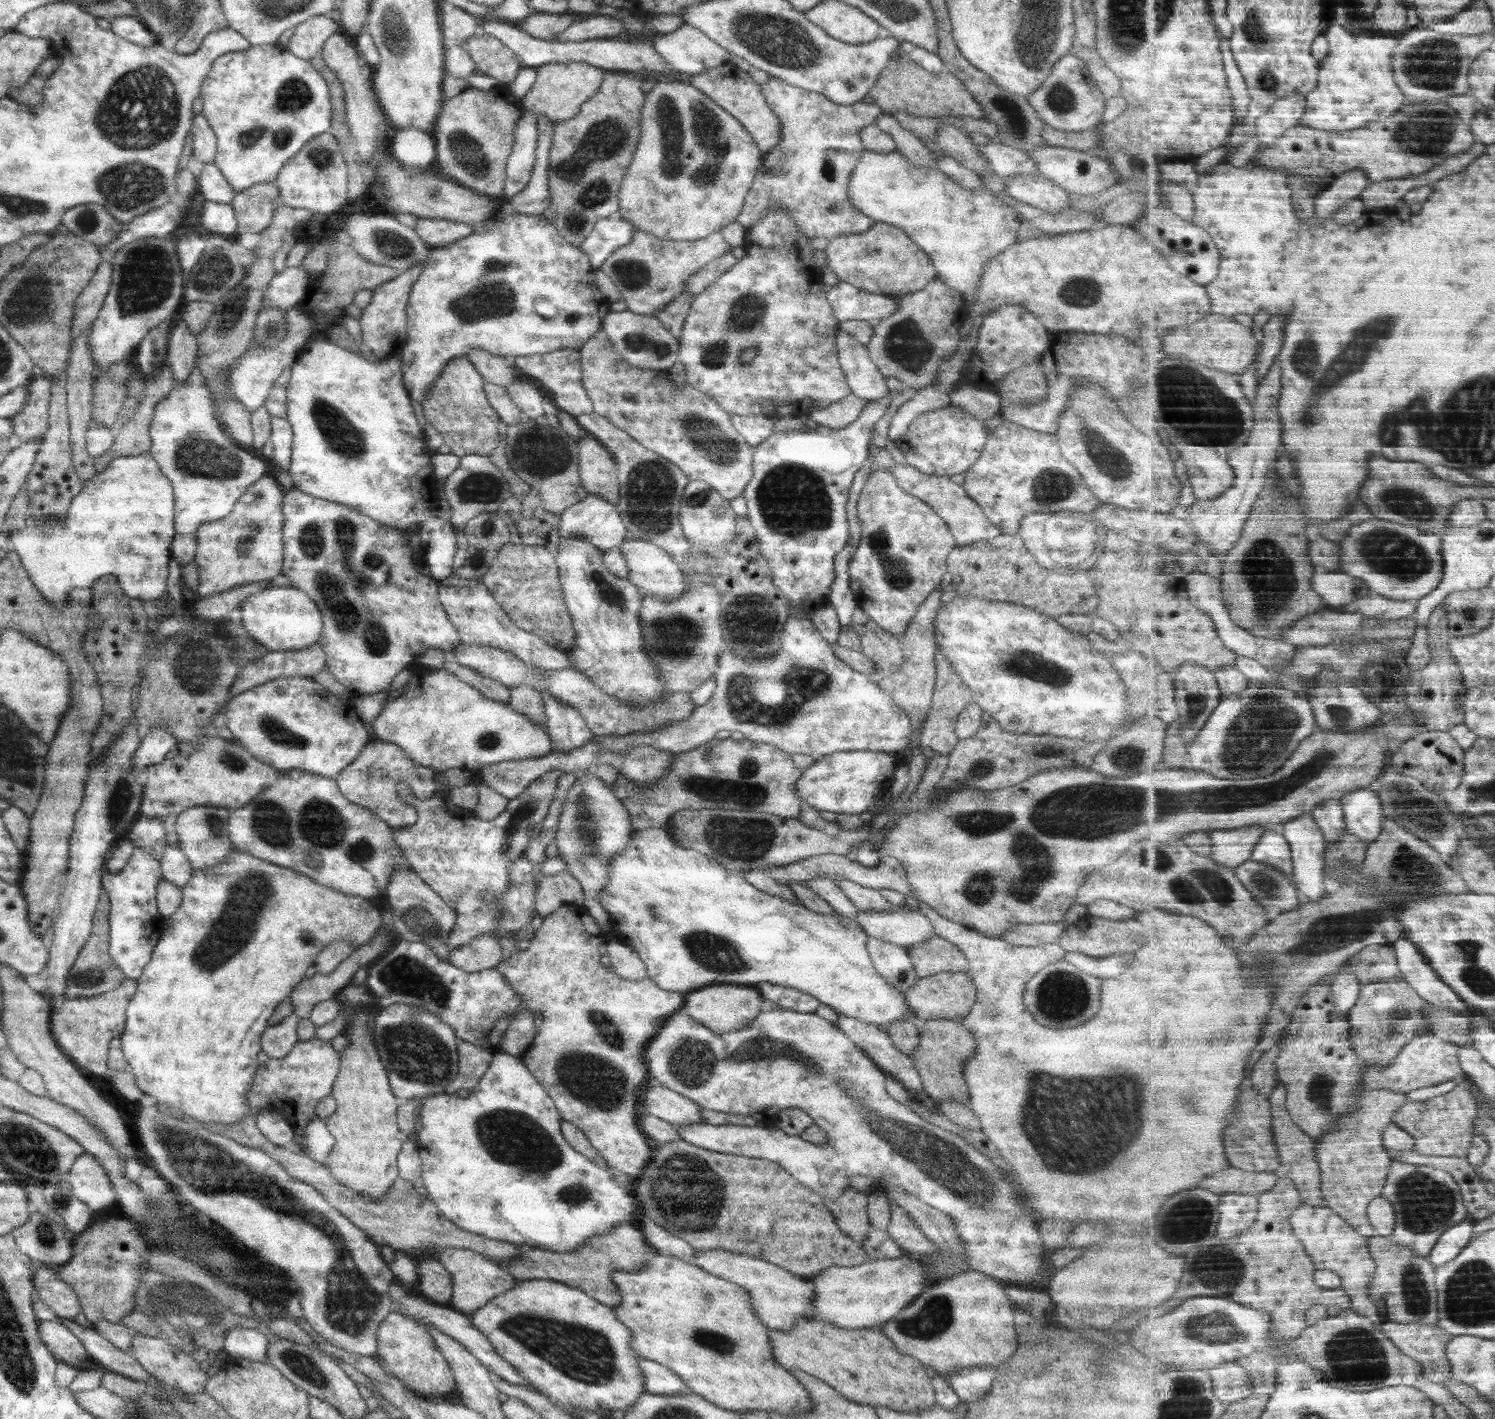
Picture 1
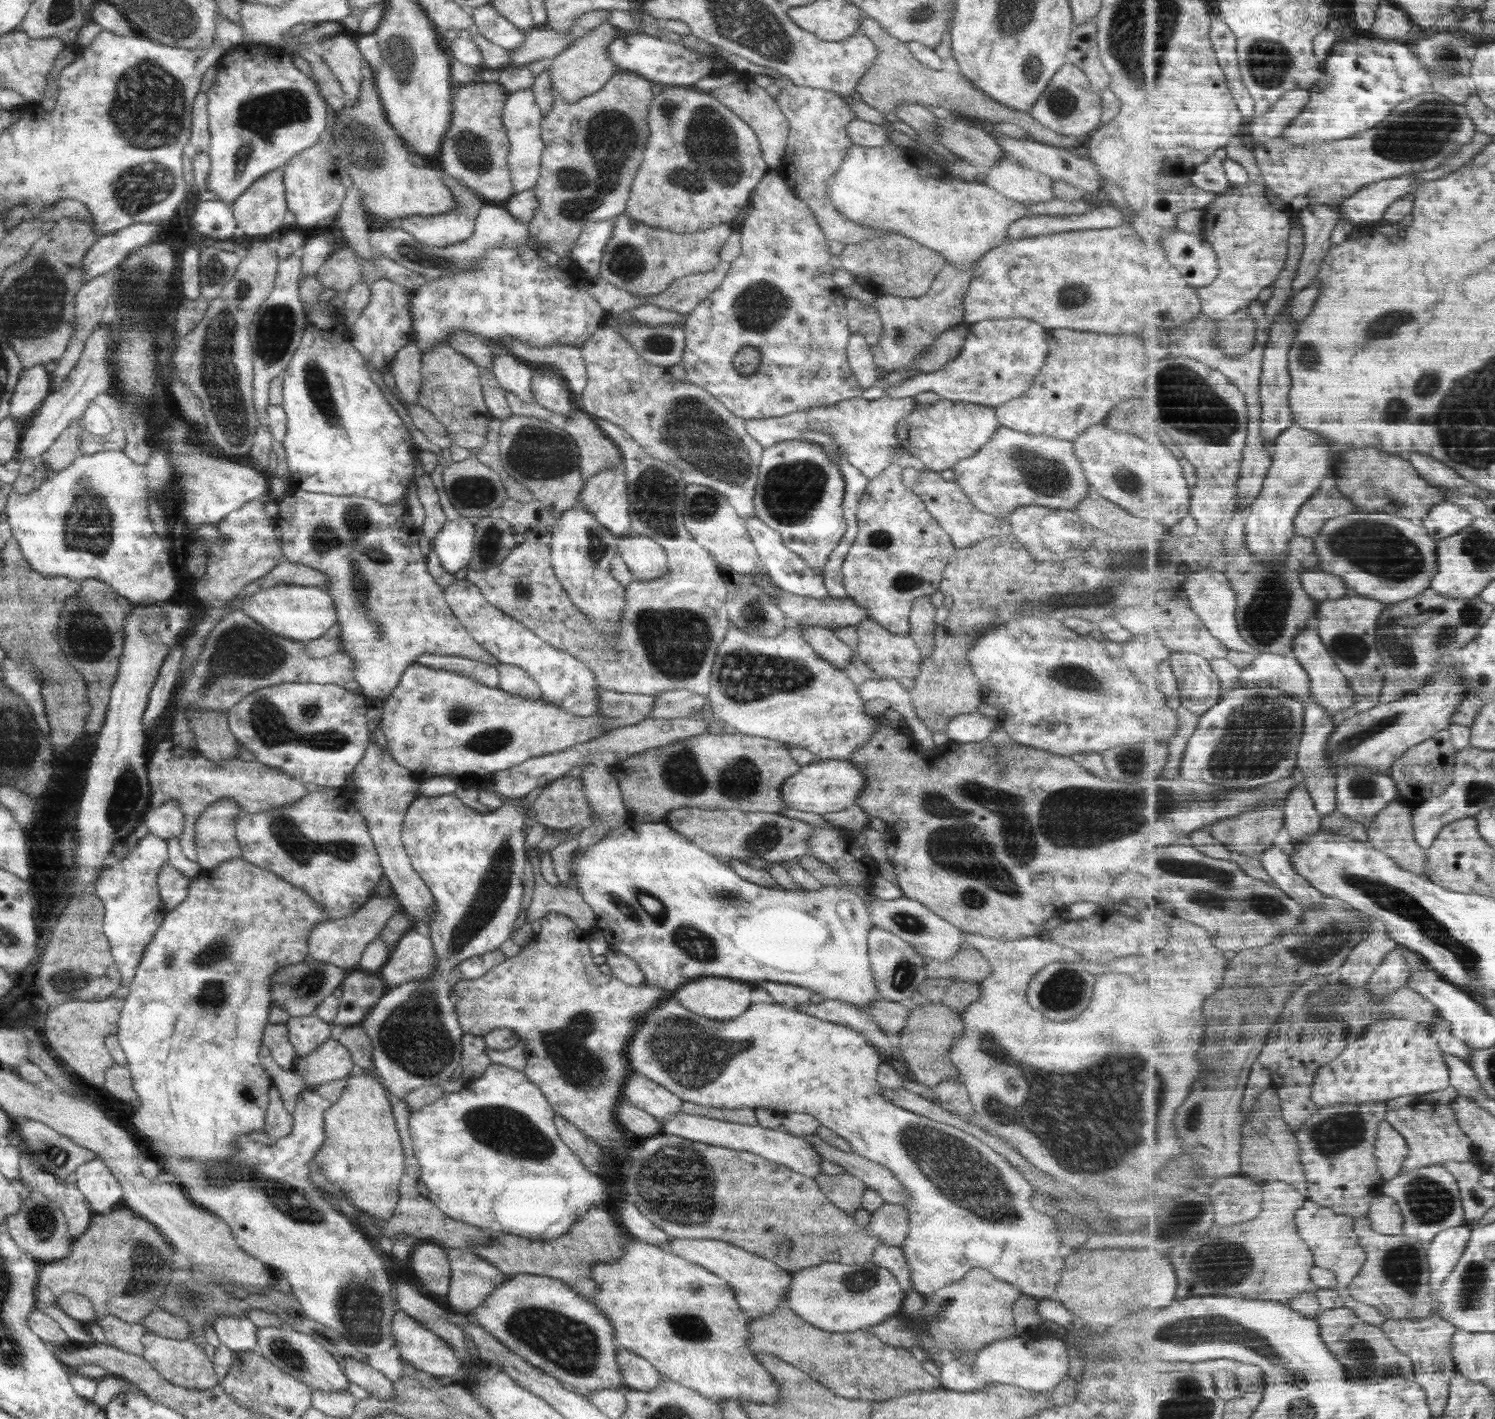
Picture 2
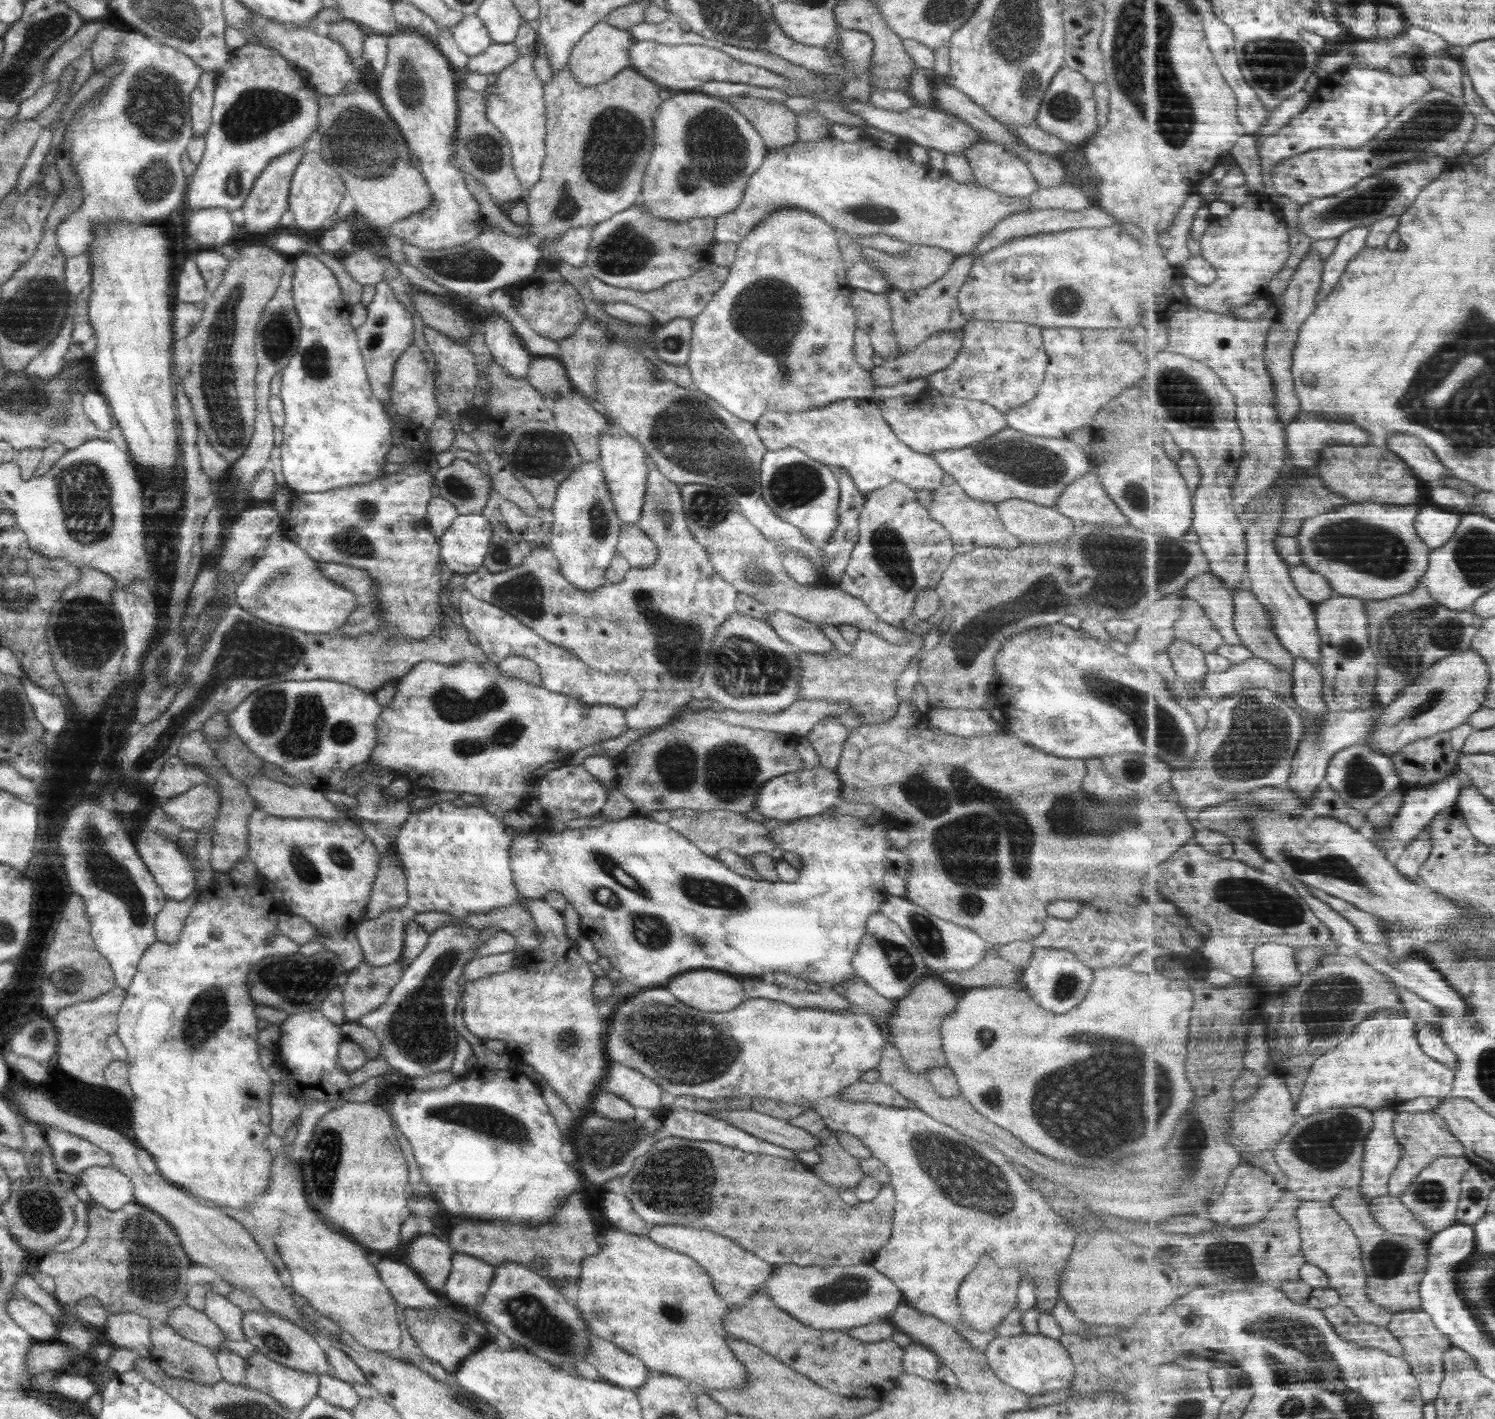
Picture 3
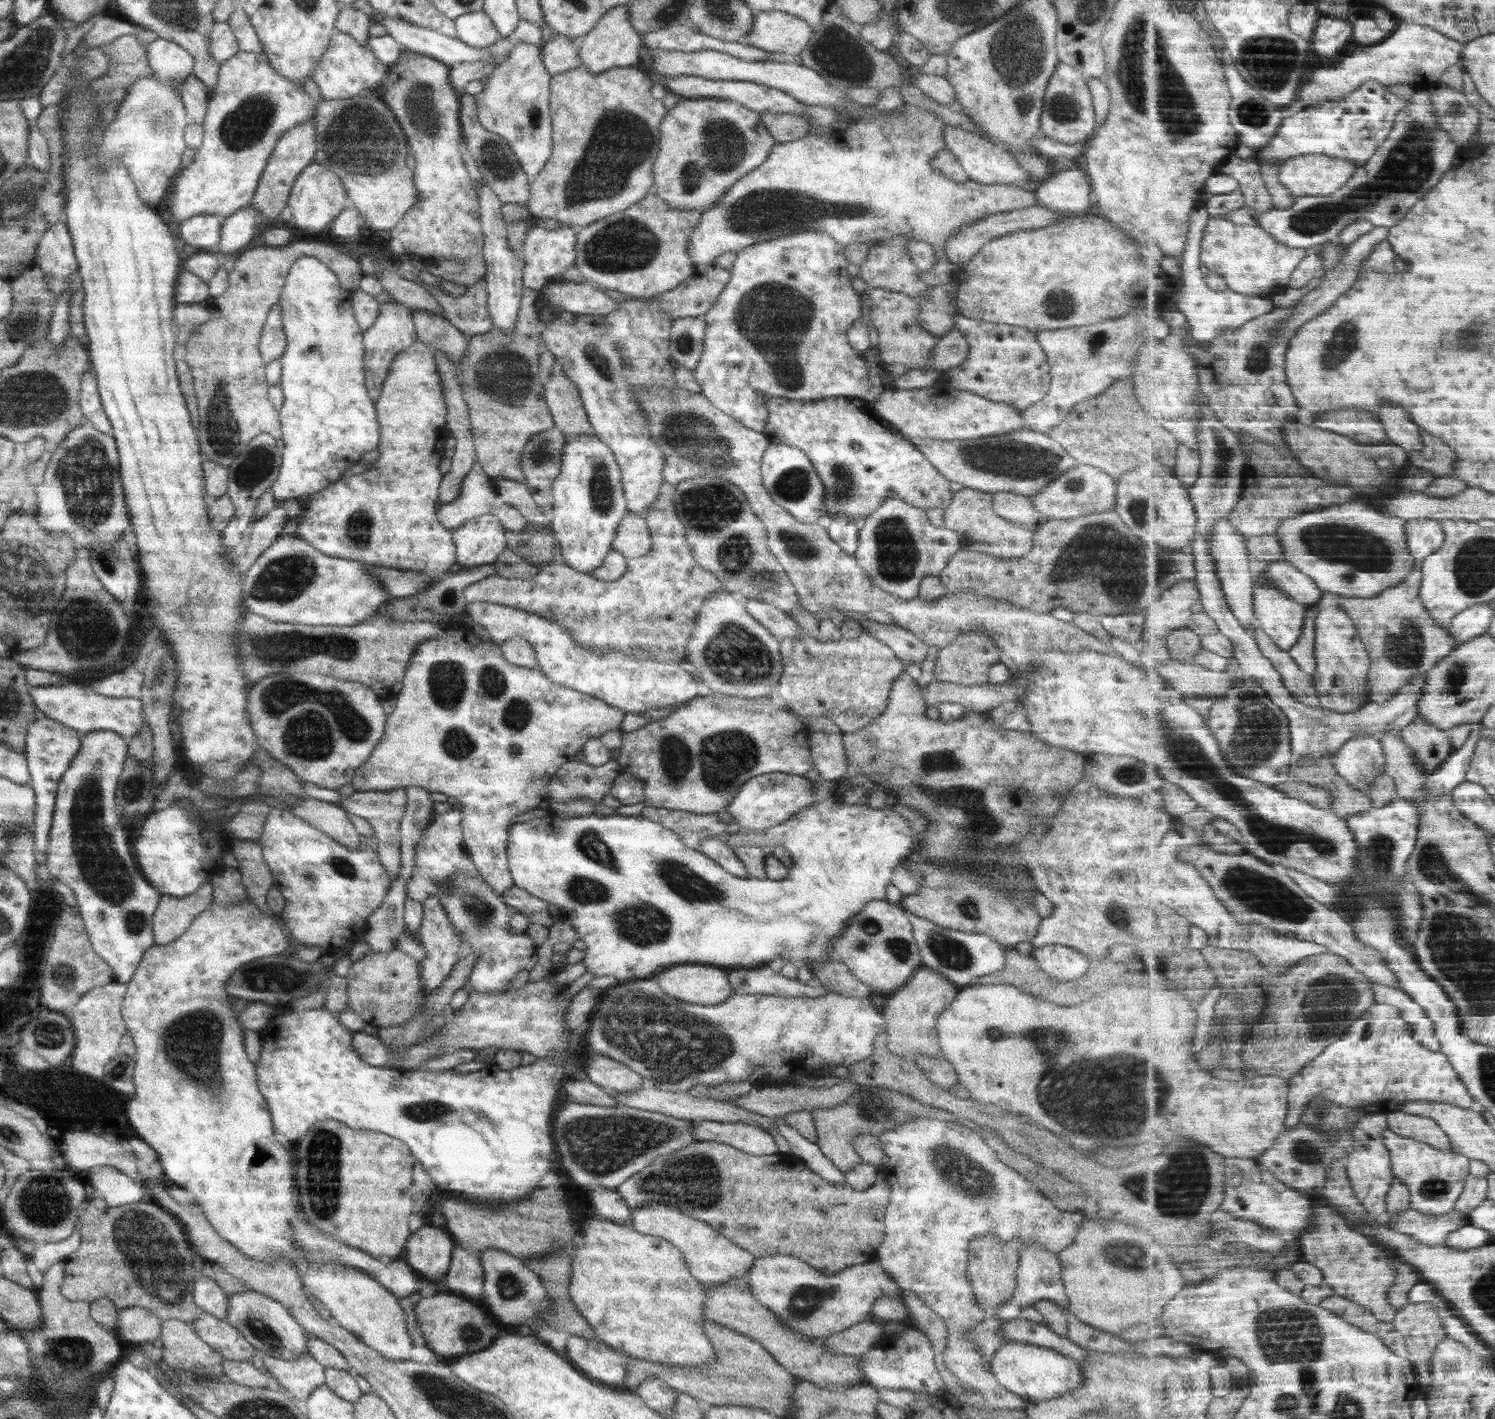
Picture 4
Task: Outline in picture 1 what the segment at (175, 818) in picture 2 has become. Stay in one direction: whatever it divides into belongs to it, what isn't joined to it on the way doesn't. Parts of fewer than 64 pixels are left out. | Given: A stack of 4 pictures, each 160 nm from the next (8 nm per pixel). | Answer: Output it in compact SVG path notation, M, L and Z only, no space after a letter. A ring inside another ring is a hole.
M140 817L131 826L127 836L135 848L145 848L159 858L168 846L166 842L166 829L160 819Z

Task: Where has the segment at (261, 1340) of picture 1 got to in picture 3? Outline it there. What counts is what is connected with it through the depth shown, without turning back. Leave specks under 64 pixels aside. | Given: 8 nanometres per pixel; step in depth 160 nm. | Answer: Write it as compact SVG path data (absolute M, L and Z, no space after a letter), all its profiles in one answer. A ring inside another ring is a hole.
M207 1292L203 1311L225 1332L227 1340L245 1340L241 1323L243 1312L227 1298Z

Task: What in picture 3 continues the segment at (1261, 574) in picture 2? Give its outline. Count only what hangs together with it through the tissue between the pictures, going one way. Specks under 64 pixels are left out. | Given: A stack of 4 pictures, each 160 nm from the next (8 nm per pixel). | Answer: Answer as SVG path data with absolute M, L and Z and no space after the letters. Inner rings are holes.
M1248 579L1247 582L1247 586L1238 588L1233 594L1236 604L1235 629L1242 637L1243 645L1250 648L1256 657L1294 673L1297 656L1282 644L1266 607L1250 589Z

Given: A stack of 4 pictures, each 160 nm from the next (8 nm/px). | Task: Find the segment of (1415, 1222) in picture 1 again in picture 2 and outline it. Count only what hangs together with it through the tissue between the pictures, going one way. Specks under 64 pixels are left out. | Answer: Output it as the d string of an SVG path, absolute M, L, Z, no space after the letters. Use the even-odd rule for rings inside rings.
M1446 1164L1402 1171L1394 1180L1386 1182L1384 1194L1399 1202L1406 1219L1405 1233L1428 1246L1441 1232L1468 1224L1459 1180Z

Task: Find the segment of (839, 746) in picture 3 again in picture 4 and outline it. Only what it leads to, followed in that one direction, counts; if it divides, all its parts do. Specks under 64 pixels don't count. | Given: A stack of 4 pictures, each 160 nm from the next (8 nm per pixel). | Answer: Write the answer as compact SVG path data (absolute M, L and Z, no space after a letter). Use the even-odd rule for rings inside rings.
M813 733L810 738L810 746L814 768L819 772L819 780L839 781L847 774L847 754L843 745L842 734Z

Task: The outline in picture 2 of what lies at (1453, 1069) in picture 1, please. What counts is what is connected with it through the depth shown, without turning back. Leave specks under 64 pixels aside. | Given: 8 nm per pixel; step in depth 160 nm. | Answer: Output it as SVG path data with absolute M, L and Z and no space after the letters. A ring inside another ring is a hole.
M1400 1018L1381 1021L1365 1030L1344 1054L1319 1070L1314 1084L1313 1101L1320 1107L1362 1102L1387 1102L1402 1096L1415 1094L1435 1094L1452 1087L1451 1070L1446 1060L1446 1053L1440 1049L1440 1042L1432 1037L1430 1025L1414 1020Z

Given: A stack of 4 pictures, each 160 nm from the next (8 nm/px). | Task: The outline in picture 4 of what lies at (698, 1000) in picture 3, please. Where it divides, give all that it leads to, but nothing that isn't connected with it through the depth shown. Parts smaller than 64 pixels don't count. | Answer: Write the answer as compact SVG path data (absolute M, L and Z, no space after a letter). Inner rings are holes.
M700 963L667 966L654 978L666 994L690 1004L720 1004L734 993L725 969Z

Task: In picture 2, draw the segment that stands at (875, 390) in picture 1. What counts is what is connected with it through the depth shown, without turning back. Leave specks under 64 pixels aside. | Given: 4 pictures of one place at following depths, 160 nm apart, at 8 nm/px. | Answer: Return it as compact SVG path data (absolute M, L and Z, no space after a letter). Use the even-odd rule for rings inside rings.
M850 334L846 354L856 380L863 390L879 385L882 371L874 362L871 346L865 341L864 336Z

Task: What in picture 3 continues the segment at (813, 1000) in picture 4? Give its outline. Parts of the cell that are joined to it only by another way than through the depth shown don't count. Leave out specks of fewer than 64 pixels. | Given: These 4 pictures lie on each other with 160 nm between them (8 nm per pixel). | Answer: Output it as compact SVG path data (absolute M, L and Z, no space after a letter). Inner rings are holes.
M650 987L647 989L636 989L630 996L626 997L615 1009L614 1014L610 1017L608 1024L608 1036L606 1036L606 1054L608 1058L614 1062L623 1064L628 1068L633 1068L644 1074L647 1078L656 1082L662 1090L670 1092L674 1096L693 1096L694 1098L705 1098L713 1101L715 1098L740 1098L747 1096L752 1098L755 1096L763 1096L776 1102L785 1102L790 1104L803 1104L810 1109L814 1109L824 1121L826 1129L832 1131L849 1132L857 1136L864 1144L865 1148L870 1150L873 1158L881 1160L889 1170L891 1181L890 1186L895 1192L895 1215L893 1216L893 1229L888 1242L876 1253L875 1259L871 1263L876 1270L885 1274L897 1286L902 1293L904 1302L912 1308L920 1311L924 1315L934 1315L942 1322L953 1326L958 1334L964 1336L969 1344L975 1346L975 1350L984 1353L988 1343L993 1339L993 1332L983 1333L963 1323L961 1308L957 1303L958 1286L968 1276L969 1272L978 1264L980 1255L986 1253L990 1255L1001 1267L1019 1268L1021 1276L1026 1275L1034 1282L1036 1288L1035 1307L1042 1313L1052 1313L1056 1306L1059 1292L1059 1282L1061 1281L1062 1272L1066 1268L1069 1254L1073 1251L1074 1244L1074 1228L1070 1224L1066 1224L1066 1220L1062 1220L1056 1212L1050 1210L1050 1206L1044 1202L1044 1197L1039 1190L1033 1189L1023 1178L1016 1172L1016 1169L1008 1161L1002 1152L994 1150L988 1144L974 1140L973 1138L960 1134L955 1128L932 1118L928 1113L922 1112L916 1108L900 1108L896 1106L876 1105L874 1103L865 1104L864 1102L855 1102L855 1100L845 1100L843 1098L844 1088L848 1088L856 1082L860 1082L862 1075L867 1070L877 1068L882 1057L882 1049L886 1044L886 1040L882 1038L878 1025L873 1022L873 1018L857 1011L850 1014L834 1014L834 1012L824 1012L824 1009L796 1008L789 1004L778 1002L777 1000L768 1000L763 998L751 998L741 1002L736 1008L730 1012L702 1012L700 1009L692 1008L687 1004L682 1004L669 990L664 988Z

